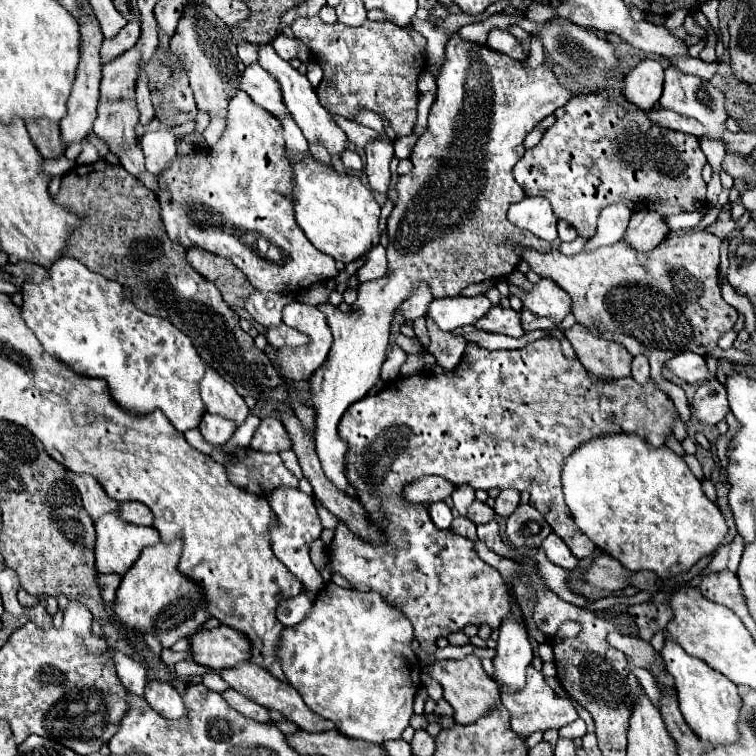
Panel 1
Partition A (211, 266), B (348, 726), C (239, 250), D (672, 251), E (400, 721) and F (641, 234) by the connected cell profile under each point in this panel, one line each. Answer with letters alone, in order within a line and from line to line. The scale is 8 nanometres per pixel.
A
B E
C
D
F

